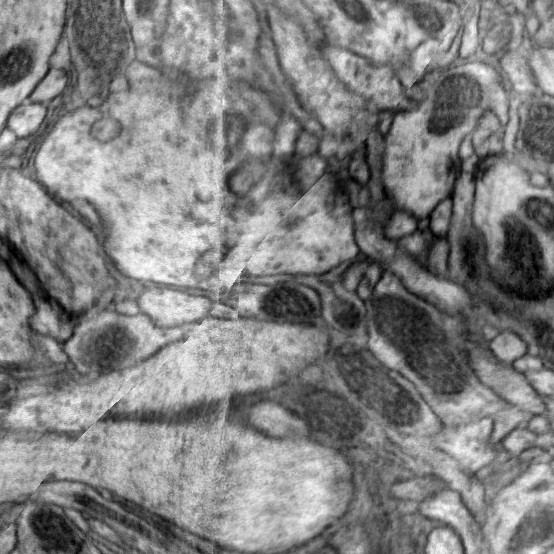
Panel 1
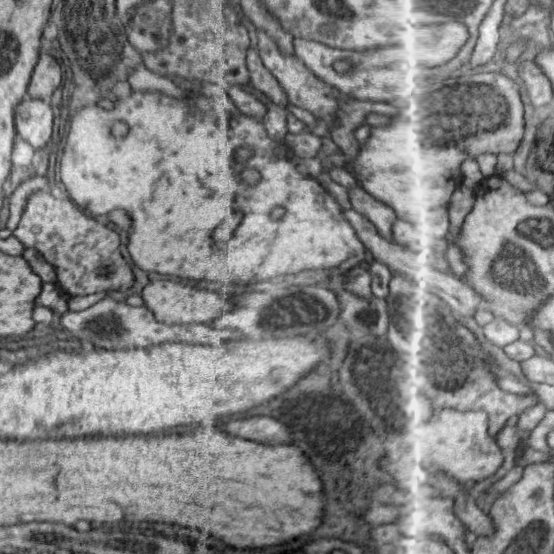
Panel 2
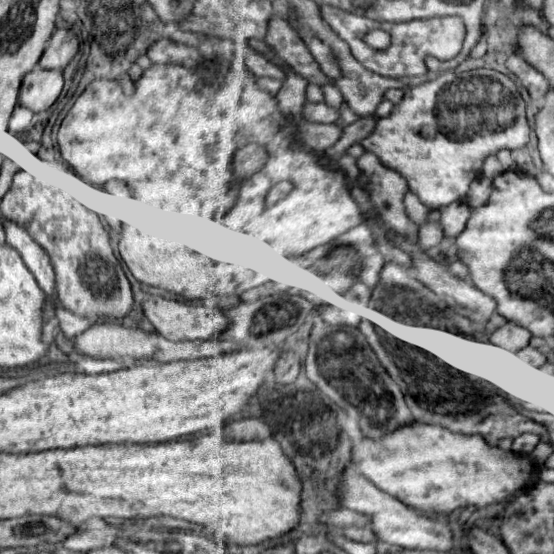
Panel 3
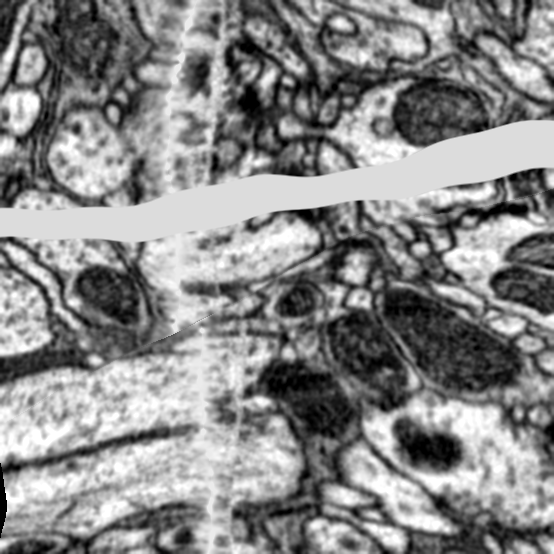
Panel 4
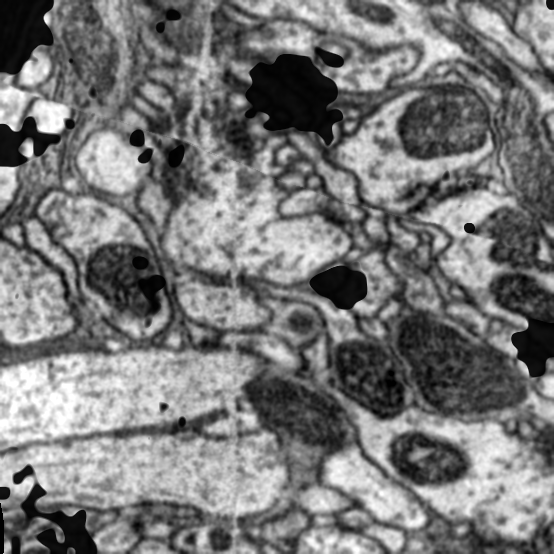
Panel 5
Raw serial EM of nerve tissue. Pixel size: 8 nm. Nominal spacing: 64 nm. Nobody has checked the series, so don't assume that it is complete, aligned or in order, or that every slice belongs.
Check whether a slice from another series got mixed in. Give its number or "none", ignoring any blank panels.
none

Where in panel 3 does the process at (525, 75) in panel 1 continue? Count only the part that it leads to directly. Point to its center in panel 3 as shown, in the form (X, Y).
(537, 85)

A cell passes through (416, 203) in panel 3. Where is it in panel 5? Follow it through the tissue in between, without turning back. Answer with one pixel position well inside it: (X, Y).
(402, 238)

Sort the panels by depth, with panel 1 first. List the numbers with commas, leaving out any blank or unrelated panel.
1, 2, 3, 4, 5

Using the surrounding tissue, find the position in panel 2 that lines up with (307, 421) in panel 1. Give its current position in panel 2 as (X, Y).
(306, 433)

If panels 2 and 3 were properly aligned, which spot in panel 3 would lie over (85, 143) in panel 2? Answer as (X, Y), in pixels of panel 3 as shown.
(88, 107)

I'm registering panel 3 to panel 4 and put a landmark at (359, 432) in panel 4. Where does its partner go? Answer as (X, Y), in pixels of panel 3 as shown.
(339, 452)

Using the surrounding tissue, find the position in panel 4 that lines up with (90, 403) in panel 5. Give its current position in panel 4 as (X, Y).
(96, 411)

